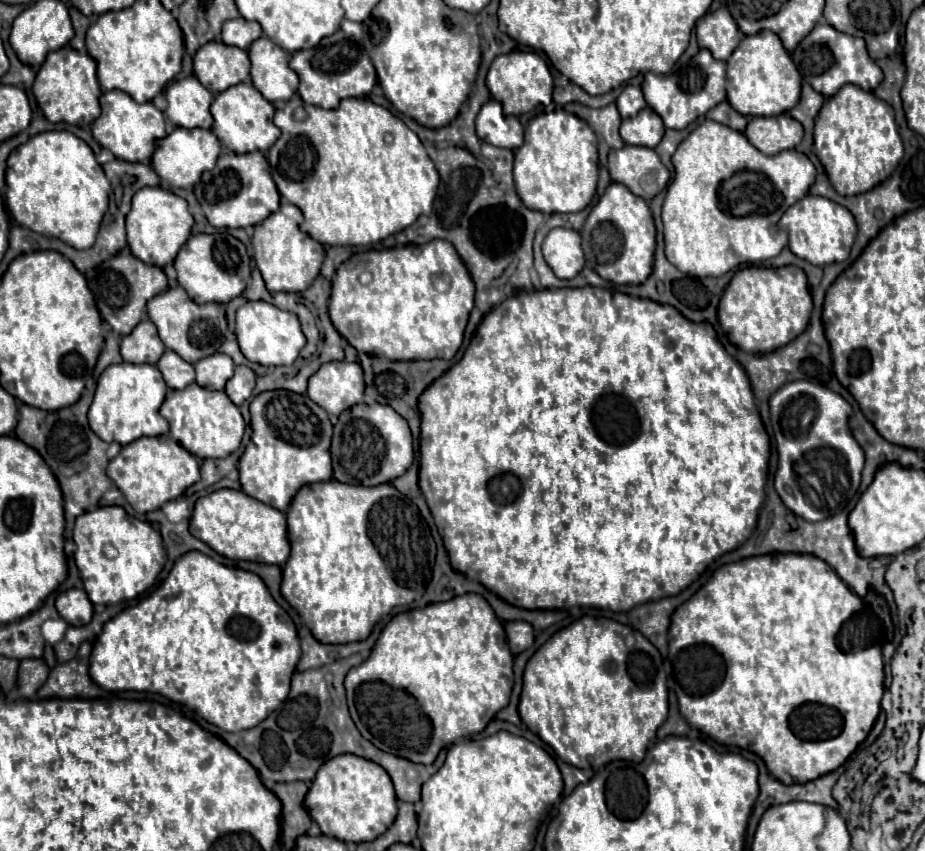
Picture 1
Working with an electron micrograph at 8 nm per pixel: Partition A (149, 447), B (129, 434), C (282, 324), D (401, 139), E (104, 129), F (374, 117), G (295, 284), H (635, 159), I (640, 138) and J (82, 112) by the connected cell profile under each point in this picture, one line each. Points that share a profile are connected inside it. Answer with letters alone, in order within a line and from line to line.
A
B
C
D F
E
G
H
I
J

